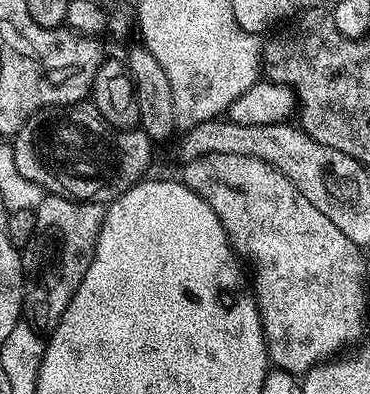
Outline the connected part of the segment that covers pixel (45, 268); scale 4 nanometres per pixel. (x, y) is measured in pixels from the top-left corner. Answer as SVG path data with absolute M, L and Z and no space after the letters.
M44 196L35 209L34 236L22 250L24 263L23 317L38 332L51 332L86 276L104 223L105 207L98 202Z

